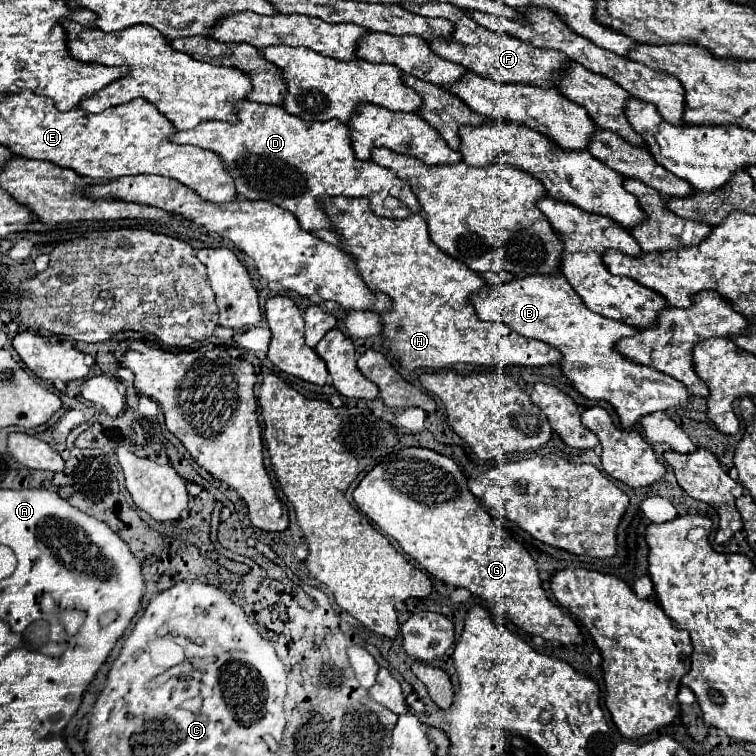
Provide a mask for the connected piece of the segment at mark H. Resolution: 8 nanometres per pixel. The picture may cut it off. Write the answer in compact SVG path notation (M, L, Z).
M325 197L319 201L323 211L327 213L333 231L343 239L343 253L351 255L357 267L357 273L365 281L371 291L385 293L391 299L391 309L381 315L383 337L389 341L393 355L399 359L401 367L413 371L419 367L427 369L445 369L455 363L469 363L481 367L509 367L509 365L555 365L559 361L557 351L541 341L525 339L519 333L513 333L511 327L503 323L485 323L477 317L473 305L469 305L469 295L487 285L475 271L467 269L465 263L445 255L427 235L425 219L415 213L405 219L389 219L377 217L369 209L369 199L345 199L343 197Z

